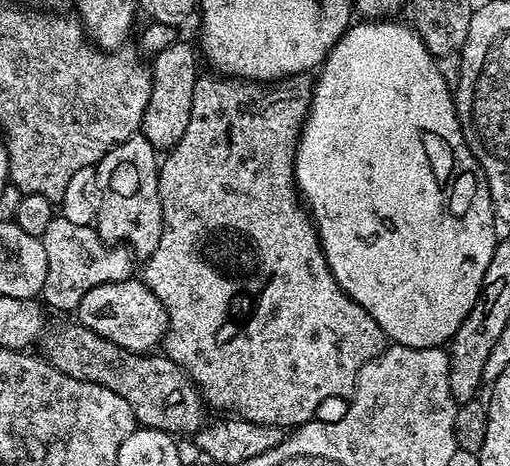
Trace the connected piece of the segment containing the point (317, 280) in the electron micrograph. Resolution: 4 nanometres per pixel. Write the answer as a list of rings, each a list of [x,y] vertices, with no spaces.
[[[297,73],[273,87],[263,87],[256,81],[231,79],[225,75],[214,77],[199,76],[192,91],[192,119],[188,119],[188,128],[180,135],[180,143],[161,158],[158,170],[158,190],[162,208],[162,230],[160,243],[156,251],[145,258],[147,287],[160,299],[166,312],[166,332],[161,348],[165,356],[175,361],[190,376],[190,380],[202,394],[202,400],[211,410],[223,409],[223,414],[243,417],[257,425],[277,425],[279,427],[297,427],[315,420],[318,408],[333,397],[349,399],[354,395],[356,379],[360,367],[372,358],[379,357],[388,347],[386,332],[342,290],[336,283],[332,271],[326,262],[322,244],[318,238],[318,229],[307,206],[300,200],[300,194],[294,183],[294,148],[298,146],[298,137],[302,133],[302,124],[310,114],[310,103],[314,91],[315,78],[310,73]]]

